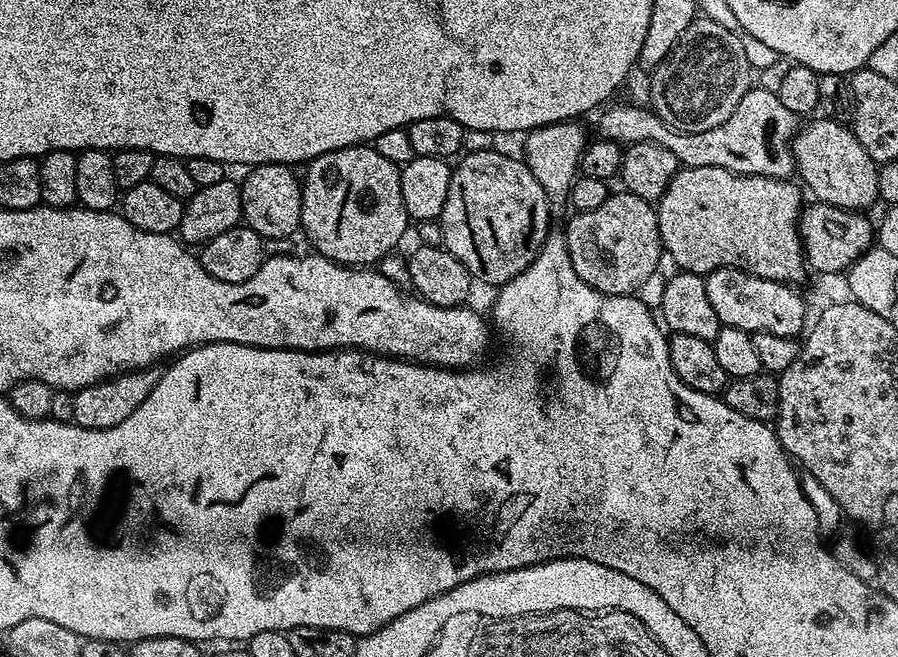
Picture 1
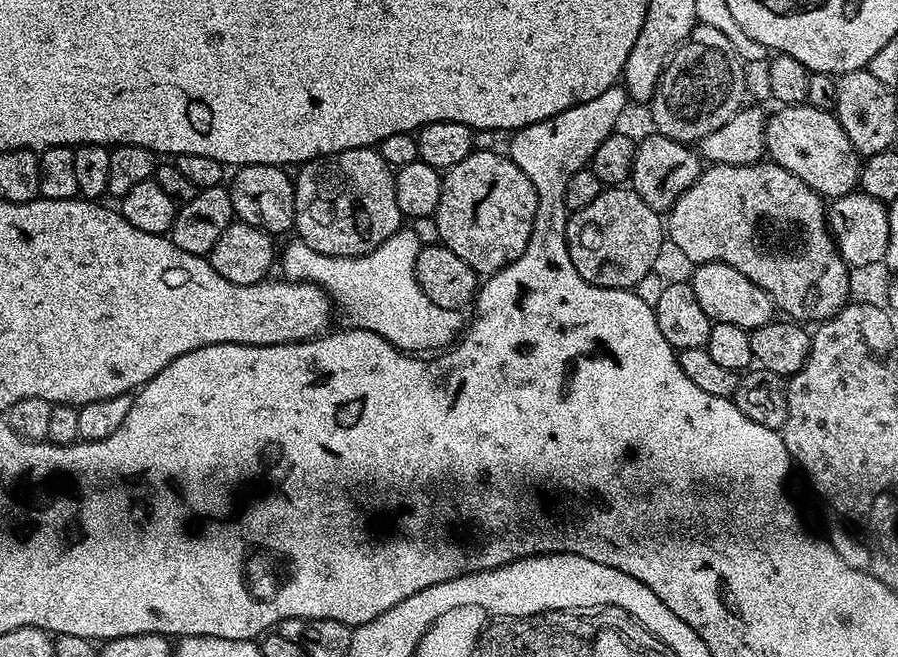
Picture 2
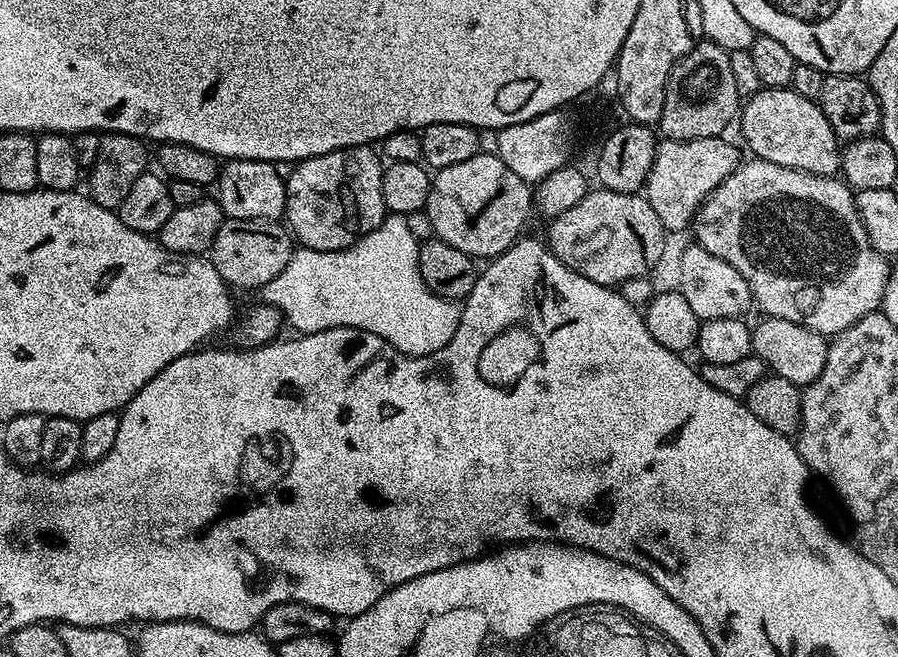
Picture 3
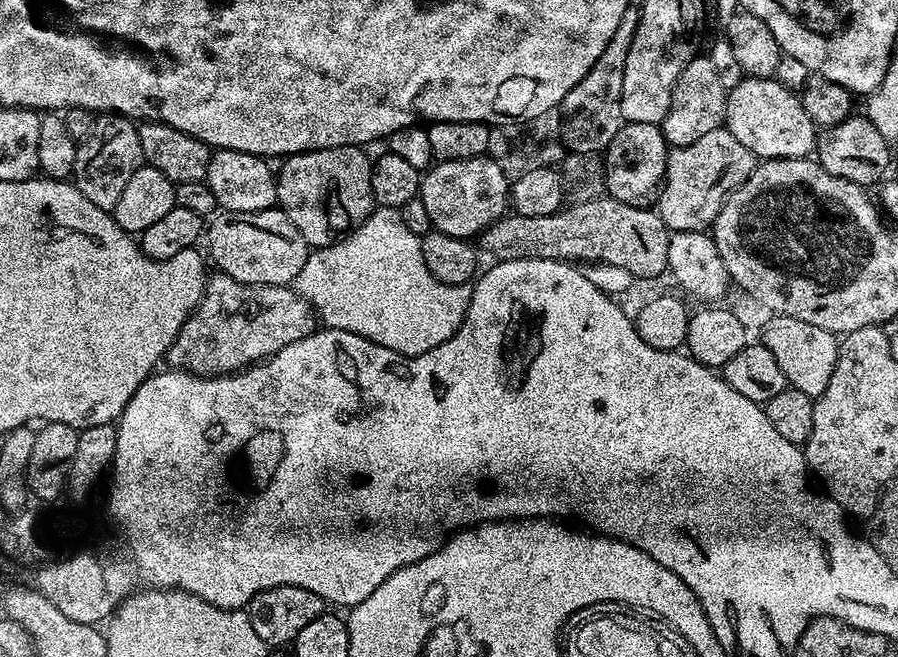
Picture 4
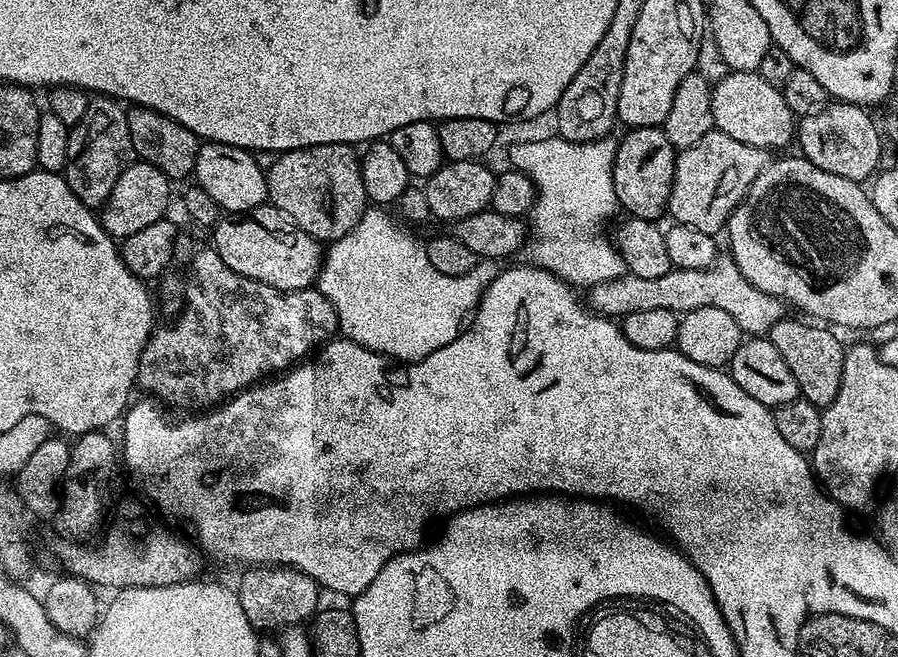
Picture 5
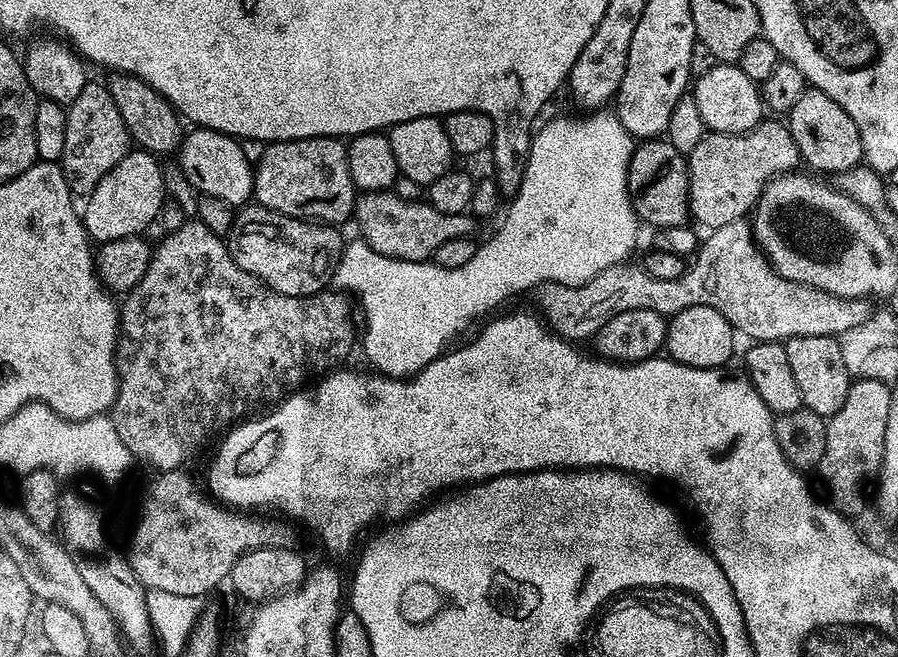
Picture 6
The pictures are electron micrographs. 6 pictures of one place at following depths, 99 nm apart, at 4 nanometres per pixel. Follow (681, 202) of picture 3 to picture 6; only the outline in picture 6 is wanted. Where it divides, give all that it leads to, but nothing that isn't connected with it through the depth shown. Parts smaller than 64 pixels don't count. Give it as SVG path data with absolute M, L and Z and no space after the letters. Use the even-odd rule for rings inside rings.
M765 118L755 128L742 134L708 132L702 138L702 142L698 142L698 146L694 146L694 150L687 153L688 211L691 219L697 220L695 221L697 225L705 224L705 229L711 230L726 226L726 222L745 219L755 209L756 202L764 187L768 185L768 181L793 171L801 163L800 151L787 123L780 121L779 124L776 120L779 119Z

